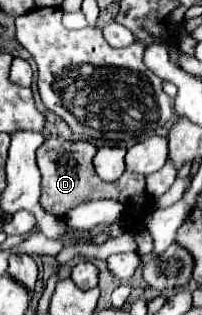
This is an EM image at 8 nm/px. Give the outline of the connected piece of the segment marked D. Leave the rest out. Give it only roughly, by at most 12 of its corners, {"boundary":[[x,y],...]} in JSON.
{"boundary":[[49,135],[37,151],[41,207],[67,215],[101,197],[145,203],[145,175],[105,183],[95,145]]}

